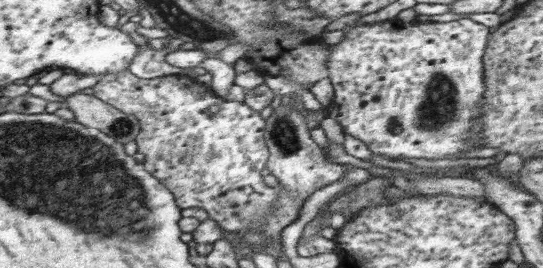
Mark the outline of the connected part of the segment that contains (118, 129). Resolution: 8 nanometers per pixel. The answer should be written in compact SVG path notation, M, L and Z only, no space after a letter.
M91 91L78 93L67 98L66 106L68 106L76 116L76 120L82 124L88 125L92 128L99 128L110 136L117 137L119 141L124 144L129 142L137 142L141 135L142 125L141 120L133 114L128 114L113 104L98 98L91 93Z

